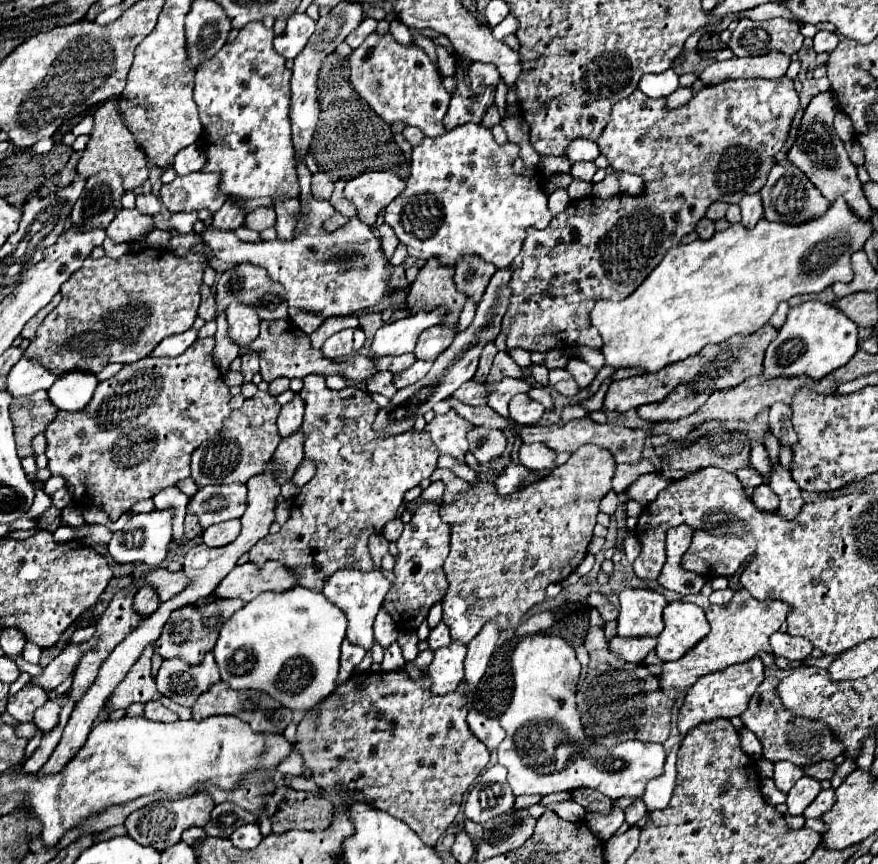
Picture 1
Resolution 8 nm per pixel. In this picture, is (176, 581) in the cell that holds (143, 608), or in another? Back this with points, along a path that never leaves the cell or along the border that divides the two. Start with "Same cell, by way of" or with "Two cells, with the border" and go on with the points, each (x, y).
Two cells, with the border (138, 588), (145, 586), (147, 584), (153, 586), (154, 590), (157, 590), (158, 598), (161, 599), (161, 602)

